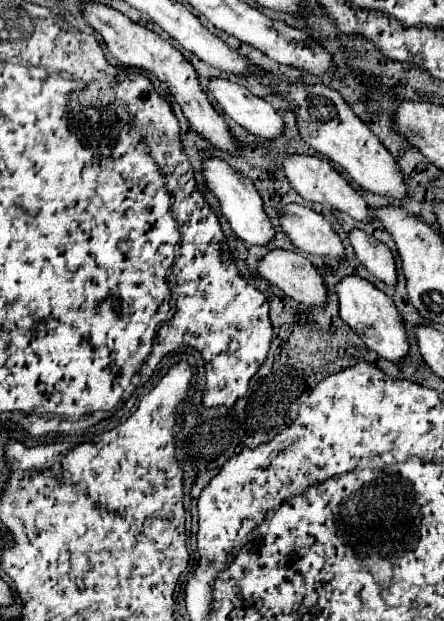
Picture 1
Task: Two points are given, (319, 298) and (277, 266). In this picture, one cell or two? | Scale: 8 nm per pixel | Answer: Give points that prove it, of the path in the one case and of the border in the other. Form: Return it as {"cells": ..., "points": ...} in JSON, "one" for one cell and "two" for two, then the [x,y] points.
{"cells":"one","points":[[298,283]]}

